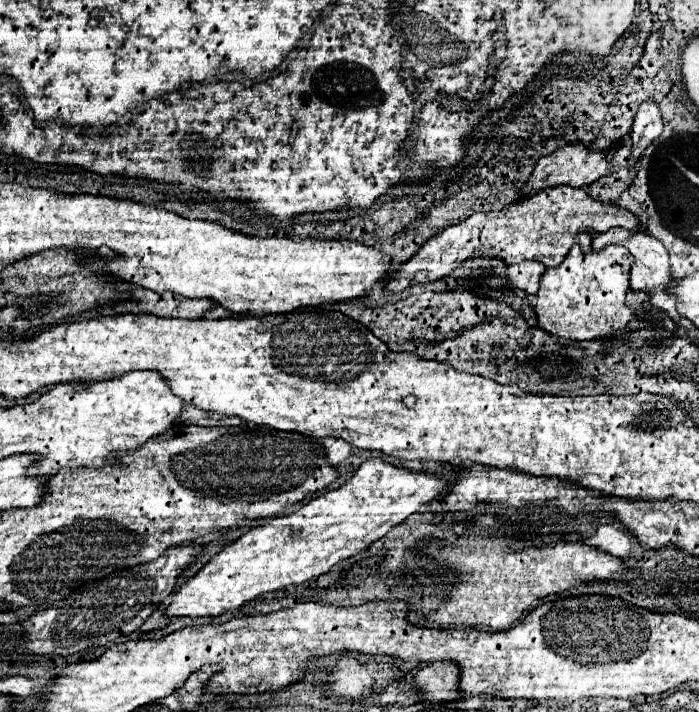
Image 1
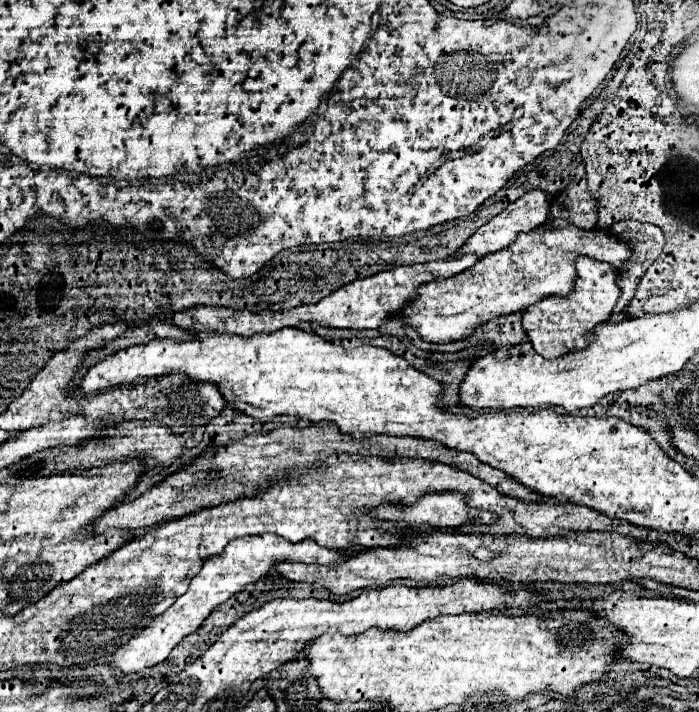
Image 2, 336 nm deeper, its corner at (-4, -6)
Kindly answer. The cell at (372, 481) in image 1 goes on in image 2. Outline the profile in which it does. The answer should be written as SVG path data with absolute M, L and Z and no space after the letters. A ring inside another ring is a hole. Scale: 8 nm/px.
M274 534L236 538L234 542L230 542L226 546L226 550L222 554L210 556L204 562L202 570L192 578L186 594L182 594L164 614L156 616L136 638L132 638L128 644L116 648L112 652L110 664L120 668L124 674L130 674L130 672L140 672L140 670L144 670L148 666L164 662L168 658L168 654L172 652L172 648L182 638L186 638L188 634L196 632L216 606L226 602L230 596L238 594L244 586L262 580L264 576L270 574L270 570L274 570L280 562L286 562L286 560L288 562L304 562L304 564L338 566L340 562L348 560L348 554L344 550L322 548L312 538L310 540L302 540L298 544L290 544L284 538L274 536Z

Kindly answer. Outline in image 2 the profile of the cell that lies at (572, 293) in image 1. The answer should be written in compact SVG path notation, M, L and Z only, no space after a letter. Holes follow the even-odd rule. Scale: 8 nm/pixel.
M580 256L576 260L576 288L564 298L544 298L542 302L528 306L522 316L522 326L534 346L534 350L544 358L558 358L572 350L584 350L592 342L594 326L606 322L612 316L614 306L620 298L620 288L616 284L618 274L612 266Z

